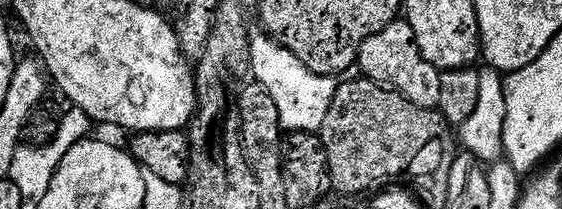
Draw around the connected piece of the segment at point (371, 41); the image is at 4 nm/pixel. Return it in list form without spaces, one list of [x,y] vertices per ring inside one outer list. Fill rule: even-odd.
[[[396,19],[385,27],[385,31],[377,31],[359,48],[357,58],[358,68],[363,68],[363,73],[368,77],[368,82],[384,86],[390,90],[398,90],[413,104],[419,105],[423,109],[435,109],[441,99],[441,77],[440,71],[435,69],[432,63],[427,63],[419,50],[417,39],[414,38],[413,28],[406,19]]]

